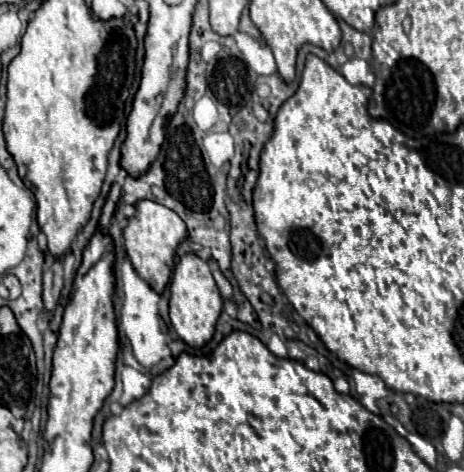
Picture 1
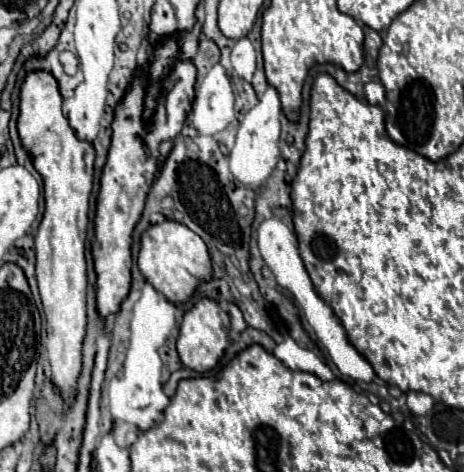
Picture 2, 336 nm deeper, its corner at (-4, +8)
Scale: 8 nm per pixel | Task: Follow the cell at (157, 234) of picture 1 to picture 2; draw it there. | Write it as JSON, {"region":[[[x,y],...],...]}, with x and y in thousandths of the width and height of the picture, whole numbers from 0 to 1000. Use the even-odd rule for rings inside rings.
{"region":[[[358,466],[349,475],[332,475],[306,496],[306,521],[297,542],[297,568],[310,589],[366,636],[371,644],[397,644],[414,631],[431,597],[448,597],[457,589],[457,555],[444,517],[427,496],[388,470]]]}

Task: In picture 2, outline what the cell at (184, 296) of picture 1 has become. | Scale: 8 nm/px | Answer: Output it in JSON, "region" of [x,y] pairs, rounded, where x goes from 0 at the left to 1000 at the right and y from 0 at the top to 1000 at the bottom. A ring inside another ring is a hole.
{"region":[[[435,631],[431,640],[422,640],[397,665],[397,678],[388,686],[388,712],[384,712],[384,725],[379,725],[379,742],[384,742],[392,775],[422,784],[431,792],[466,780],[474,758],[483,754],[491,729],[496,729],[491,699],[496,699],[496,674],[470,648],[470,640],[453,640],[453,631]]]}

